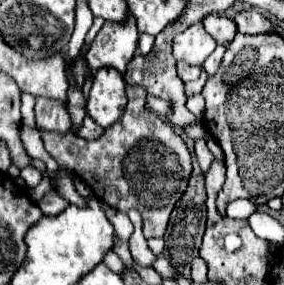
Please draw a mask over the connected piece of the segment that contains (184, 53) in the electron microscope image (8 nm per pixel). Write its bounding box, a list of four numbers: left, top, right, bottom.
[174,22,216,66]

